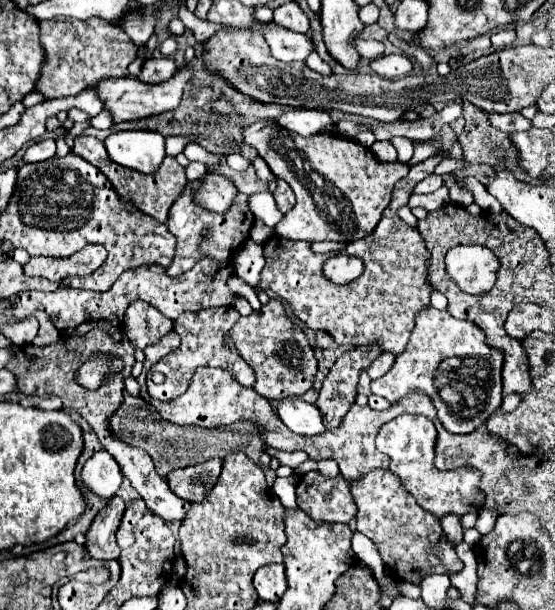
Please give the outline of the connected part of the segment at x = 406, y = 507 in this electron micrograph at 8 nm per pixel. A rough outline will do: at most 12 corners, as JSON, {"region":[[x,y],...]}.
{"region":[[390,470],[350,488],[396,580],[462,570],[440,520]]}

